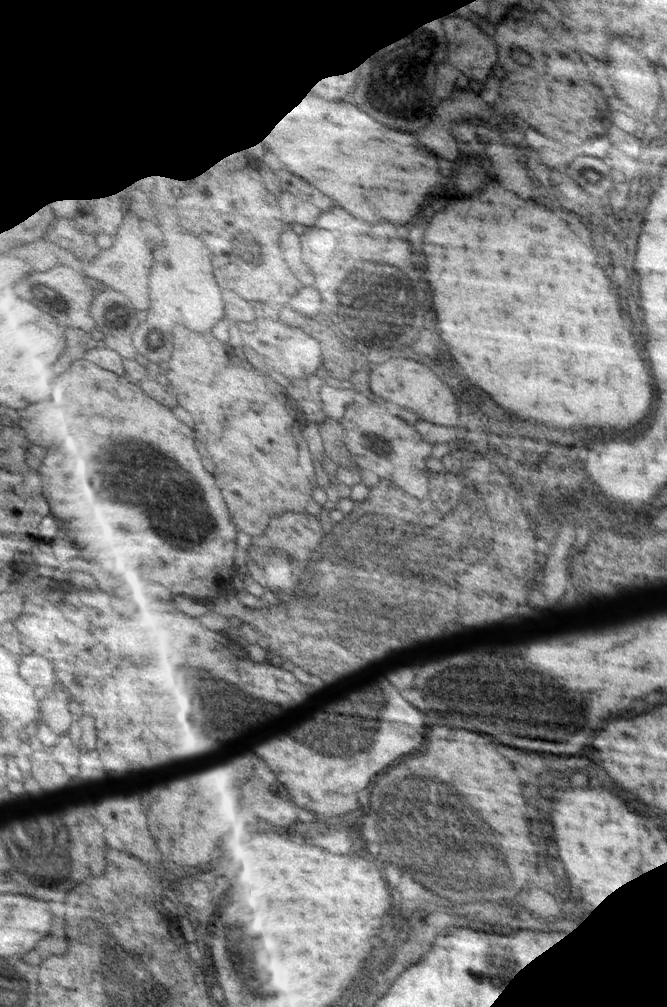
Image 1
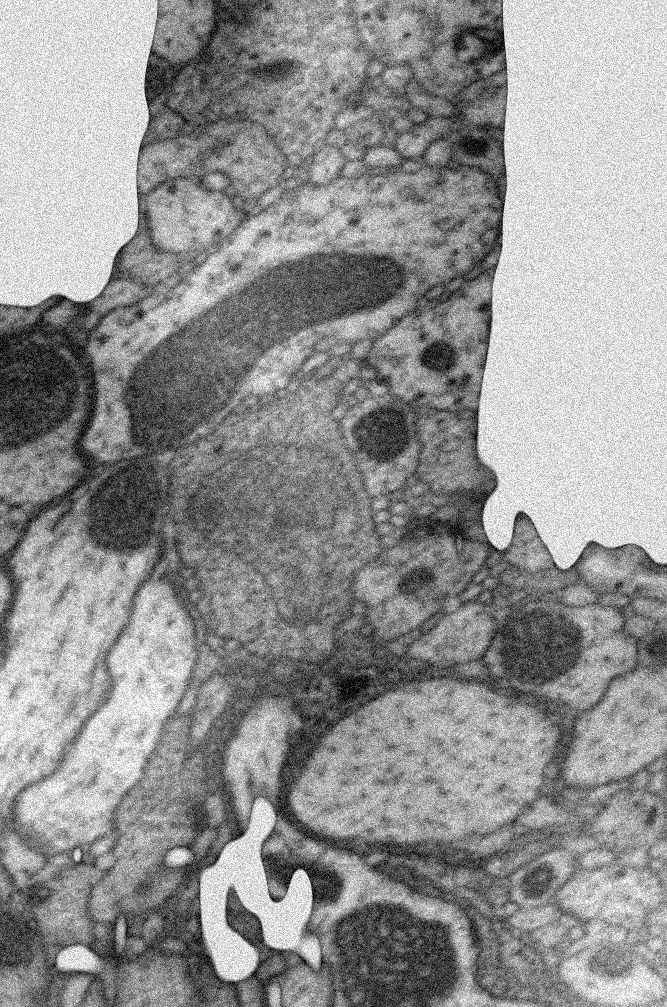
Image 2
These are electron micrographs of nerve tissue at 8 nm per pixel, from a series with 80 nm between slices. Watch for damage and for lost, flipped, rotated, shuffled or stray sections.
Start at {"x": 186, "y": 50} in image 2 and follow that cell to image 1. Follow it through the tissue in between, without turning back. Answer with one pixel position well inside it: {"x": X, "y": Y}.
{"x": 11, "y": 925}

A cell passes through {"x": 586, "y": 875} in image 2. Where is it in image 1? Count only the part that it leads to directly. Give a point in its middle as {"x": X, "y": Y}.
{"x": 558, "y": 94}

